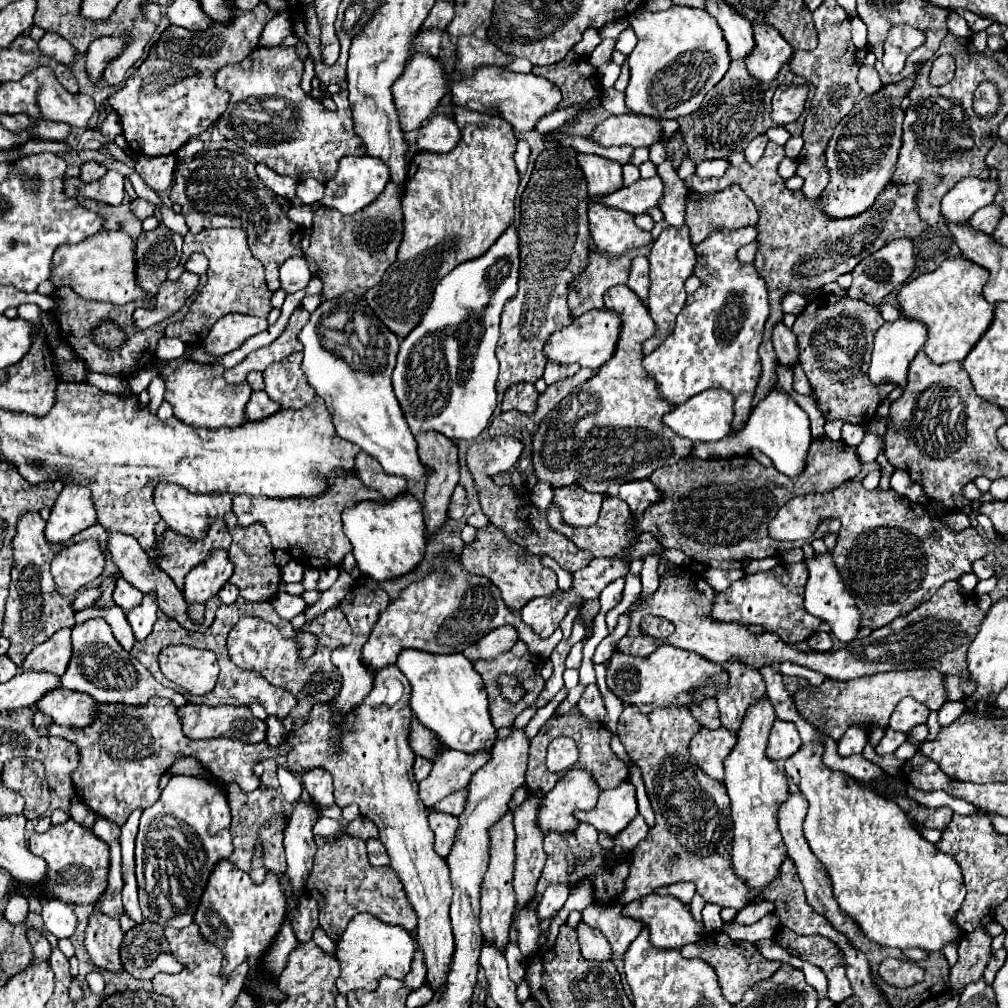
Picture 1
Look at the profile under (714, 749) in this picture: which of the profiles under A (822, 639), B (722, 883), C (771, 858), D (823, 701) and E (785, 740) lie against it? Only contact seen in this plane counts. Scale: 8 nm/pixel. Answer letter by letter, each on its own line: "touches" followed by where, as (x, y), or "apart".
A: apart
B: touches (696, 762)
C: touches (726, 757)
D: apart
E: apart

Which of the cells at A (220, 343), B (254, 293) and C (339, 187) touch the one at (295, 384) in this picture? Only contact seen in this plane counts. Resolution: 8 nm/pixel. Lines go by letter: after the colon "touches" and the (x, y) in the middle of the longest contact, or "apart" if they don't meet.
A: apart
B: apart
C: apart

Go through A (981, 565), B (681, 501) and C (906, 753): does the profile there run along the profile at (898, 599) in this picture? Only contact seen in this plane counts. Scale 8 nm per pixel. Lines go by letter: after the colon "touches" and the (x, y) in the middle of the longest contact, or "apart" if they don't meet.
A: touches (975, 561)
B: touches (790, 500)
C: apart

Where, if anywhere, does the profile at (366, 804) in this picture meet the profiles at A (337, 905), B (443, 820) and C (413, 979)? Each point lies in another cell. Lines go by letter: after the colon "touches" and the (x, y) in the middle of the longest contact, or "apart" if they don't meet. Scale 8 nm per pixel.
A: touches (405, 894)
B: touches (432, 836)
C: touches (423, 962)

